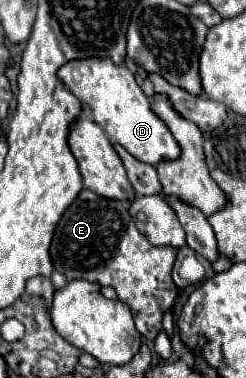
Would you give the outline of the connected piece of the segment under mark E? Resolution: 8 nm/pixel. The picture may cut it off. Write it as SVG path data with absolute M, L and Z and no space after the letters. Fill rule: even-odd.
M83 190L75 202L67 208L63 218L59 220L51 244L51 260L53 268L67 276L67 280L89 280L99 286L111 286L117 292L117 298L125 302L135 318L135 326L141 336L145 336L149 342L155 340L155 336L163 330L161 320L165 312L171 312L175 306L175 300L179 296L179 288L171 280L171 270L175 264L177 250L171 246L157 248L149 244L149 240L135 228L133 218L129 216L129 204L119 200L109 200L103 196L97 196L91 190Z

